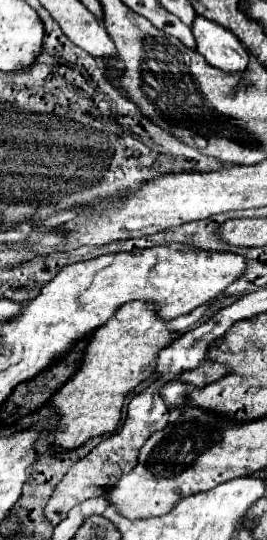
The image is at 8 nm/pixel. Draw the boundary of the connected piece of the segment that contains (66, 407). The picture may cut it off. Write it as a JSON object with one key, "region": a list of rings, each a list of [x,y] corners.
{"region":[[[130,301],[122,305],[108,323],[98,327],[90,337],[76,375],[70,377],[50,401],[50,405],[54,405],[62,415],[50,437],[56,447],[74,449],[90,437],[114,433],[122,417],[126,393],[158,375],[158,353],[174,341],[174,335],[176,333],[168,329],[168,321],[162,321],[158,315],[156,305],[148,301]]]}

